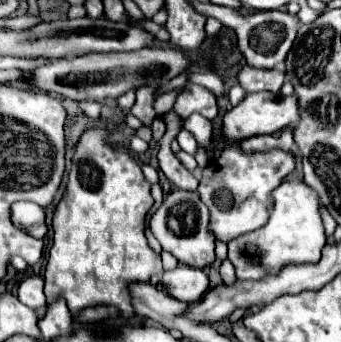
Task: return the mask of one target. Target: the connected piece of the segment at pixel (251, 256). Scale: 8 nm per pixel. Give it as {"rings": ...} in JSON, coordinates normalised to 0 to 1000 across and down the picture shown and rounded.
{"rings":[[[853,523],[853,529],[830,529],[801,558],[795,576],[801,576],[801,599],[789,611],[783,652],[754,675],[736,675],[724,687],[707,687],[707,693],[672,705],[672,763],[683,769],[683,781],[695,792],[695,816],[765,816],[789,798],[818,792],[842,769],[935,763],[935,751],[941,751],[941,728],[953,716],[953,675],[947,675],[947,652],[935,635],[935,570],[924,564],[924,553],[912,553],[889,529]]]}

